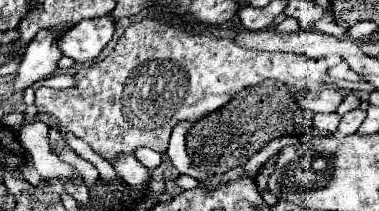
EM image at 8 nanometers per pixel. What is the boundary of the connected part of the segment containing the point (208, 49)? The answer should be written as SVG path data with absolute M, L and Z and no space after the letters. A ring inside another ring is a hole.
M140 20L126 28L102 62L80 68L74 74L76 86L66 90L40 86L36 90L36 108L40 114L54 116L62 130L84 140L108 162L116 160L116 156L134 154L136 148L144 146L164 154L176 124L184 120L198 122L206 114L212 114L212 110L224 108L238 92L268 78L292 88L304 110L334 112L344 97L339 90L328 86L324 77L330 64L344 59L337 52L326 56L329 64L312 64L312 59L319 58L250 50L230 38L192 34L160 20Z

